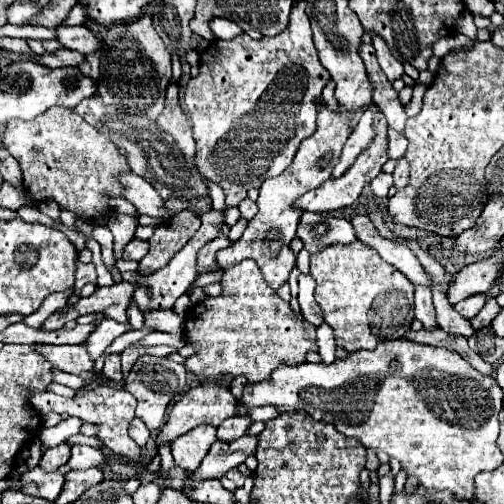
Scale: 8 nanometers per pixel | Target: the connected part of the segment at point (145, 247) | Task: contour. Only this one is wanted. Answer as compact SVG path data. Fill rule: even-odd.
M131 239L123 249L123 259L135 259L139 261L149 251L149 243L141 239Z

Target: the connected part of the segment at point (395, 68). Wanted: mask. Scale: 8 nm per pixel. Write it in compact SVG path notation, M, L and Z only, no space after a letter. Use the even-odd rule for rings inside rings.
M373 35L373 47L375 47L375 53L377 53L377 59L379 59L379 65L383 69L383 73L387 75L387 79L393 83L395 79L401 79L403 75L403 65L391 55L389 47L385 45L385 41L377 35Z

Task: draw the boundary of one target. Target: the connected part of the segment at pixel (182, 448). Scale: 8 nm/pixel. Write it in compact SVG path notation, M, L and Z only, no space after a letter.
M209 425L195 427L193 431L187 431L185 435L177 437L171 443L173 459L185 471L195 471L215 441L217 441L215 427Z

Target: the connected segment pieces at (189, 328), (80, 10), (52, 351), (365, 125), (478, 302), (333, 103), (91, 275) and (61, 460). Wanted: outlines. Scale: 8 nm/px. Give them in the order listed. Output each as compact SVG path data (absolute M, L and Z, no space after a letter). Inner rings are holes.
M253 259L225 269L223 293L193 305L185 315L185 339L197 353L185 359L187 371L201 379L245 375L249 383L261 383L279 365L301 365L309 351L317 351L315 325L299 319L291 305L283 301L263 279Z
M77 3L77 5L71 9L71 15L67 15L65 23L61 23L61 25L81 25L81 23L85 23L85 7Z
M33 345L33 349L39 355L45 355L49 363L67 373L75 373L79 377L91 377L93 375L93 361L89 359L83 345Z
M375 103L369 105L369 107L363 111L359 123L355 125L353 133L351 133L349 139L345 141L341 159L339 159L339 163L337 163L335 169L333 169L333 177L341 177L341 175L347 171L347 167L355 163L357 155L359 155L361 151L365 151L365 147L369 147L369 143L373 143L373 123L375 123L375 115L379 115L379 113L381 113L381 111L379 111L379 107L377 107Z
M473 295L473 297L463 299L461 303L457 303L455 309L461 311L461 315L463 315L465 319L473 319L473 315L477 315L477 313L481 311L481 307L485 305L485 301L487 301L485 295Z
M329 81L329 83L325 85L321 97L323 97L323 105L325 105L329 111L337 113L337 111L339 111L339 103L337 103L337 99L335 99L335 95L333 95L333 89L335 89L335 83Z
M77 261L77 271L75 271L75 289L81 289L85 283L97 283L95 275L95 265L91 263L81 263Z
M61 443L61 445L51 447L51 449L47 449L47 451L43 453L43 457L41 457L41 461L39 461L39 467L41 467L43 471L55 471L55 469L59 469L61 465L65 465L67 459L69 459L69 445Z

